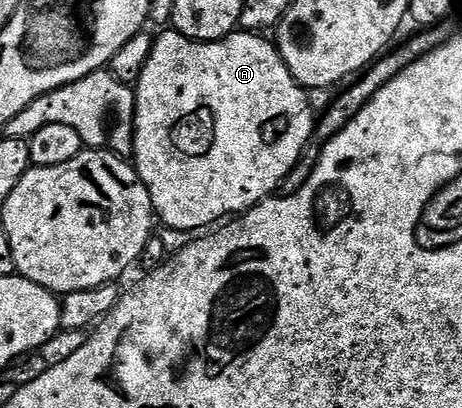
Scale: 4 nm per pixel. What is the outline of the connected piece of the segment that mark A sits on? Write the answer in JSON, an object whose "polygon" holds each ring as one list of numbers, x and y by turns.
{"polygon":[[173,30,155,39,152,54,148,54,148,62,144,70,138,75,138,83,134,88,134,151,132,163,138,172,138,177,144,182,148,194,152,198,154,215,165,227,175,228,180,231,194,231,209,229,227,218,237,217,249,208,255,208,260,201,273,197,278,191,278,185,297,160,301,158,307,143,314,135,316,112,311,107,307,96,307,89,292,78,284,58,277,47,265,35,255,34,245,30,235,30,222,40,189,40,184,34]]}

